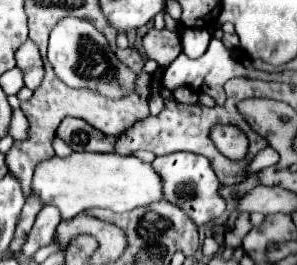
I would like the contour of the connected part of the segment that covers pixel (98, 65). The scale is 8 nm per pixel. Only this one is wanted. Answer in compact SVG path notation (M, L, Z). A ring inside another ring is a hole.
M72 16L60 20L50 32L48 60L64 84L72 88L92 88L92 92L100 92L100 96L108 96L108 100L120 100L120 96L128 96L136 84L136 74L116 58L104 34L100 34L100 30L96 30L88 20Z

